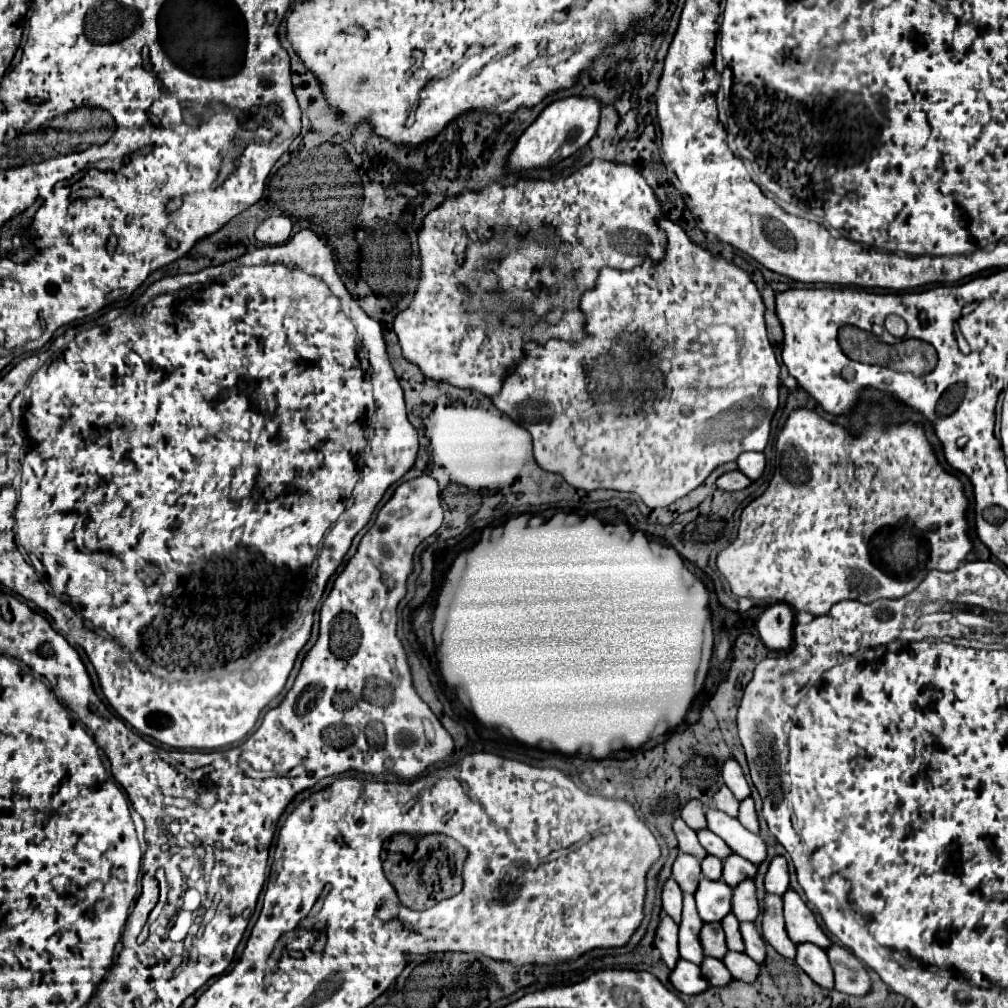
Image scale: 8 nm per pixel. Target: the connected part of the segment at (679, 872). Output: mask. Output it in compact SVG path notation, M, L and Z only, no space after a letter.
M680 853L672 865L672 877L680 885L682 891L694 893L700 877L702 877L700 859L696 859L694 855L688 855L688 853Z

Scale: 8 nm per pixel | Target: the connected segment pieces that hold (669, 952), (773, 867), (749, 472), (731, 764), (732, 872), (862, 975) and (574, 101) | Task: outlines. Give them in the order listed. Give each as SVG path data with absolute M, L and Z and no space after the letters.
M664 913L662 919L660 919L660 925L658 925L658 929L656 929L656 935L654 935L654 945L656 945L656 949L660 951L662 961L664 961L670 969L674 969L676 961L680 959L678 949L676 949L676 933L678 933L676 921Z
M776 855L770 865L768 865L768 871L766 871L766 877L764 877L764 887L768 893L776 893L776 895L782 895L784 889L788 889L788 863L782 855Z
M748 451L748 453L740 453L740 457L736 459L736 463L738 463L738 469L746 475L746 477L750 477L750 479L758 479L760 475L762 475L762 471L764 471L764 455L762 453L752 453L752 451Z
M726 759L724 765L722 765L722 779L726 783L726 787L736 795L736 799L744 799L750 795L750 787L744 779L744 773L742 773L742 767L738 765L736 759Z
M730 853L722 863L724 863L722 877L724 877L724 881L728 885L736 885L744 877L754 877L754 873L756 873L756 865L750 863L750 861L746 861L738 853Z
M830 945L826 955L834 971L834 989L840 989L848 995L860 995L870 989L870 979L864 963L858 961L850 951L840 945Z
M570 95L552 101L540 111L536 121L518 139L512 155L508 157L508 169L518 171L518 169L532 169L532 167L550 167L570 157L574 151L584 147L594 137L598 119L600 119L600 101L596 97Z

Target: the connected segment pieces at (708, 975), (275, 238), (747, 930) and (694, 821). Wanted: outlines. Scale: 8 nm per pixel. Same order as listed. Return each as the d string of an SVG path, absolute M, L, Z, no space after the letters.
M704 957L704 961L700 963L700 969L704 973L704 979L710 985L724 985L732 979L732 975L726 971L724 963L720 959L714 959L714 957Z
M286 215L271 216L265 219L257 229L255 238L262 243L284 243L290 237L292 221Z
M742 921L742 923L740 923L740 933L742 933L742 939L744 939L744 953L750 955L756 963L764 961L764 957L766 957L764 939L762 939L762 935L756 931L754 923Z
M690 799L690 801L682 807L680 817L682 817L684 823L686 823L688 827L692 827L694 831L706 827L706 821L704 821L704 805L702 805L698 799Z

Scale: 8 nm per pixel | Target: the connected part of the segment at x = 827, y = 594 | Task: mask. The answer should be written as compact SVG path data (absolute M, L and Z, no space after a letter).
M872 401L868 405L866 423L860 429L860 435L852 435L844 425L826 421L816 411L798 407L794 409L784 427L778 433L776 439L776 473L770 481L764 495L756 498L746 506L740 516L740 525L736 539L718 553L716 567L730 583L730 589L736 597L752 597L756 601L774 601L774 603L786 603L796 613L810 613L810 615L824 615L830 611L832 605L844 599L854 599L860 603L874 603L878 599L900 599L908 593L912 593L928 575L930 569L938 571L956 571L966 555L972 551L972 539L968 535L968 509L970 501L964 491L964 483L956 473L950 473L942 467L942 463L936 457L934 445L926 437L926 429L922 423L916 421L904 421L904 423L888 423L888 415L884 413L882 405Z

